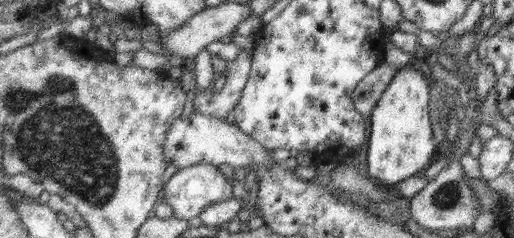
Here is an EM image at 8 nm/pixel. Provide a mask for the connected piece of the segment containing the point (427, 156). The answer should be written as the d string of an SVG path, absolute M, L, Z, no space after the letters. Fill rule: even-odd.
M408 65L398 69L380 99L377 101L370 116L370 137L368 137L367 175L383 187L395 185L408 179L411 175L419 174L421 169L430 165L437 157L438 145L434 142L434 133L428 114L430 103L430 87L420 70Z

